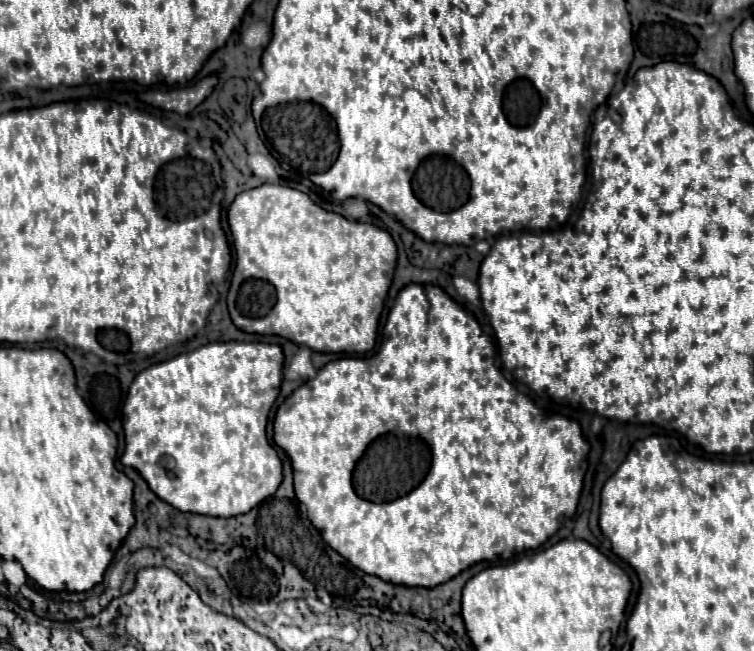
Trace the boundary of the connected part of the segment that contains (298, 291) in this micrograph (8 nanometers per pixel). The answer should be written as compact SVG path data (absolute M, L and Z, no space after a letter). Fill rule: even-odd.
M275 184L241 192L229 206L227 222L237 254L227 308L239 330L263 336L275 334L315 352L329 354L365 354L375 346L383 298L397 264L397 246L389 232L325 212L307 194Z

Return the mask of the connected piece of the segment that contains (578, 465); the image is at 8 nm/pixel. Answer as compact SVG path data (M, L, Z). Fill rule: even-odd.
M409 284L397 294L395 306L387 316L381 348L377 354L367 358L341 358L329 362L317 372L313 380L299 386L277 408L273 440L291 458L295 498L307 506L307 516L321 532L325 544L329 544L341 556L349 556L349 562L353 566L361 566L365 574L383 578L391 584L417 588L435 588L477 562L507 562L525 550L537 550L541 544L545 544L577 510L589 454L589 444L583 440L579 424L559 414L547 416L525 394L517 392L497 368L495 346L483 334L477 320L459 304L455 304L441 288L429 284ZM399 452L411 452L411 466L405 464L397 468L397 460L401 460Z

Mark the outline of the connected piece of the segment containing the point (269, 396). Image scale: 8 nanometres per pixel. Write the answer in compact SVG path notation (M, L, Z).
M215 342L215 344L205 344L189 354L181 354L173 360L155 364L145 368L143 372L139 372L133 380L133 384L129 386L127 392L127 400L123 404L123 430L125 434L125 451L121 456L121 464L123 466L131 466L135 468L145 482L149 484L149 488L167 504L171 504L173 508L181 510L181 512L193 512L193 514L207 514L207 516L219 516L219 518L231 518L231 516L239 516L249 512L251 508L255 508L257 504L261 504L265 498L273 496L279 482L283 480L283 466L281 460L277 456L277 452L269 446L267 436L265 436L265 426L267 426L267 416L269 410L279 394L279 386L281 386L281 366L283 366L283 352L277 344L249 344L249 342Z

